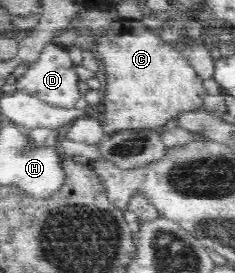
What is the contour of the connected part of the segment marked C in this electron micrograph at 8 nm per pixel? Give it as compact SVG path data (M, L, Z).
M120 18L109 25L105 35L96 37L97 53L105 68L106 82L104 85L104 103L99 115L104 126L104 133L145 128L163 130L163 125L171 121L171 117L179 117L188 111L199 110L204 105L207 90L191 64L180 52L180 46L162 42L158 38L158 30L144 26L140 20Z

